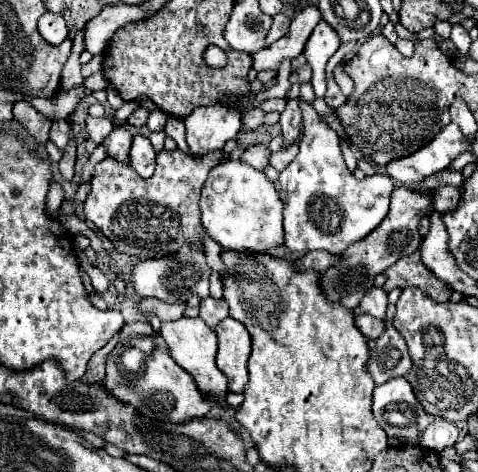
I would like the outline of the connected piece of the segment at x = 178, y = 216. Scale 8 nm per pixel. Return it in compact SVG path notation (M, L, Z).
M164 149L158 153L154 175L150 179L140 179L130 165L106 157L96 165L90 179L92 191L84 203L86 217L114 243L118 253L136 259L172 257L182 245L188 245L192 251L204 251L202 235L206 229L200 221L198 197L210 169L222 163L222 159L224 151L192 157L180 149Z

